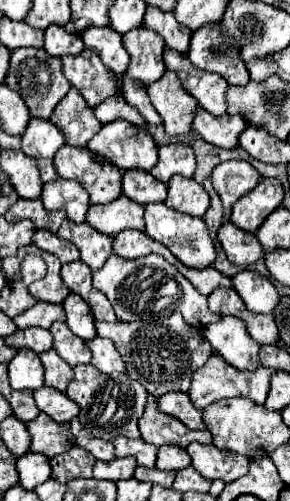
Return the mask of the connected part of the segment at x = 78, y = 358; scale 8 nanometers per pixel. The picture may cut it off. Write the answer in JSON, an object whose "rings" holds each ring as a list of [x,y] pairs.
{"rings":[[[54,322],[50,328],[52,336],[54,336],[54,350],[70,364],[70,366],[78,366],[78,364],[88,364],[92,354],[86,346],[84,340],[80,340],[78,336],[74,336],[68,328],[68,324],[62,322]]]}

